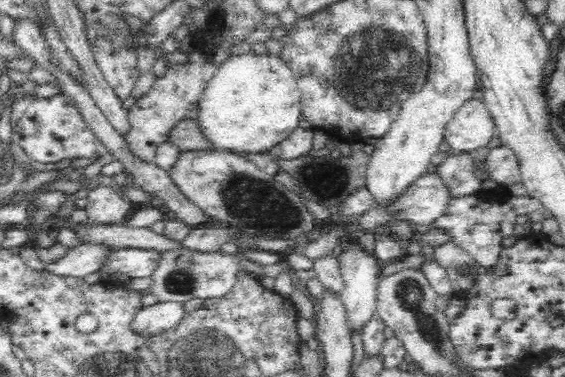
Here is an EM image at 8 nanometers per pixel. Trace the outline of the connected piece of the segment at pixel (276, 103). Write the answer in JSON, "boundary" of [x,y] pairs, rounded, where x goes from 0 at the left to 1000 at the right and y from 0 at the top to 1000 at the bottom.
{"boundary":[[[444,135],[428,146],[409,143],[389,167],[379,204],[365,225],[350,271],[347,326],[365,374],[384,398],[421,401],[421,406],[476,406],[513,363],[527,337],[533,305],[533,244],[517,188],[492,149],[453,143]]]}

